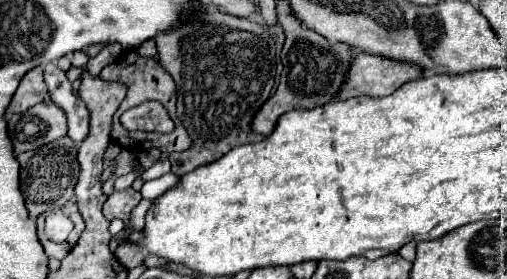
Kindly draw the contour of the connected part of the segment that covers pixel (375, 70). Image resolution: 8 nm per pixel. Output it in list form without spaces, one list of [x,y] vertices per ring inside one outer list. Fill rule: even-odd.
[[[361,52],[355,56],[339,98],[345,100],[351,96],[387,96],[405,82],[417,80],[421,74],[421,66]]]

